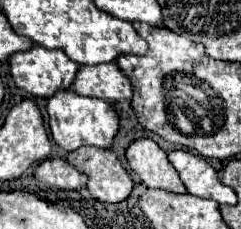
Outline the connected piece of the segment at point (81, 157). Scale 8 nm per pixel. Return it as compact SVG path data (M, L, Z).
M79 147L67 155L67 161L89 177L87 189L97 201L121 203L131 197L135 183L113 151Z

